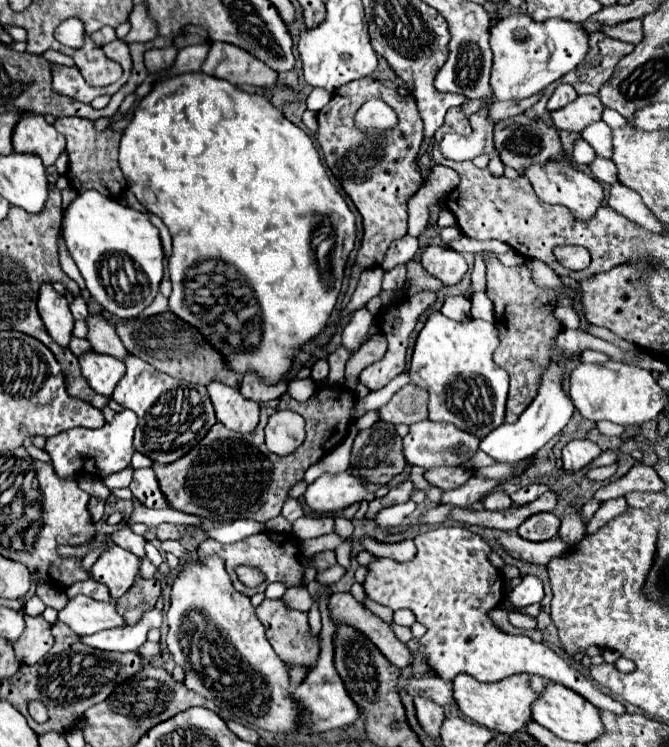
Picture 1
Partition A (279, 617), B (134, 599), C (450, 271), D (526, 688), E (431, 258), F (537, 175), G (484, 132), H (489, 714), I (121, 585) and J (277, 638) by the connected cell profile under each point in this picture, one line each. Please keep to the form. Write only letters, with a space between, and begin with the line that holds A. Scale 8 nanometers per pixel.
A J
B
C E
D H
F
G
I

